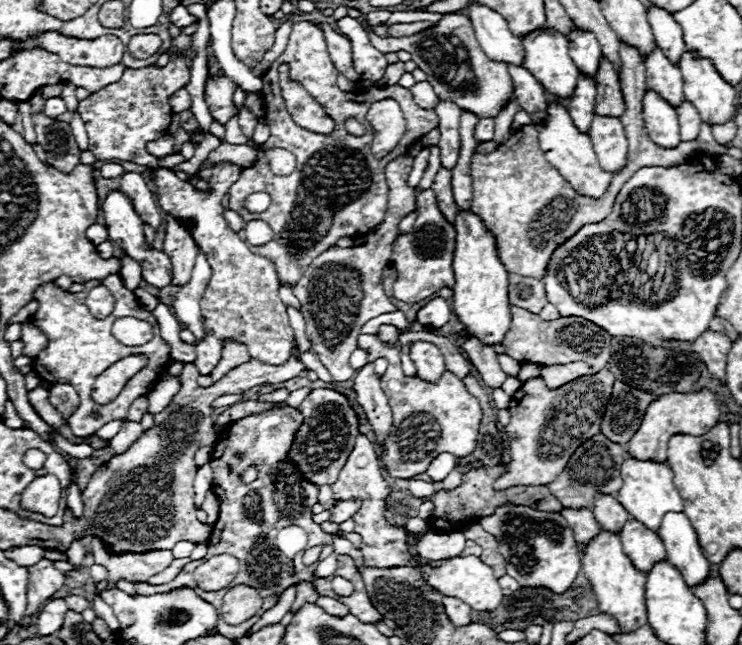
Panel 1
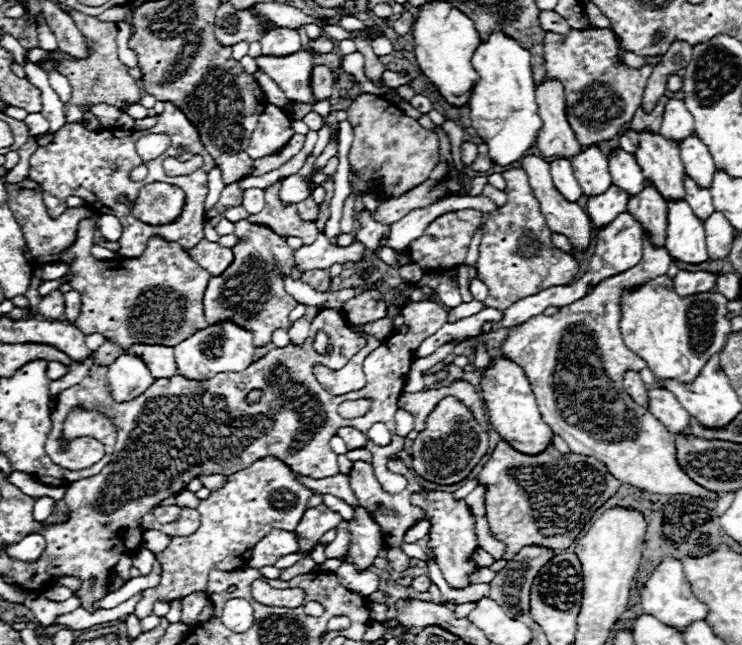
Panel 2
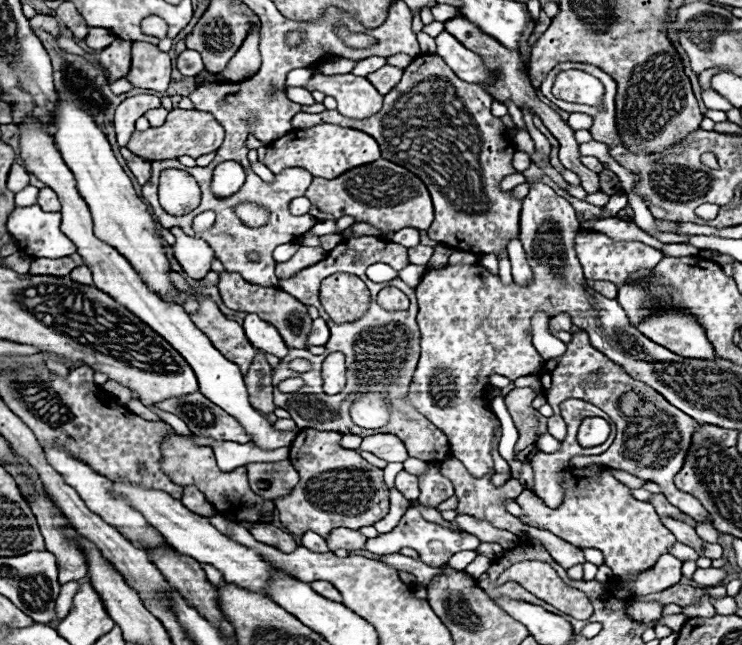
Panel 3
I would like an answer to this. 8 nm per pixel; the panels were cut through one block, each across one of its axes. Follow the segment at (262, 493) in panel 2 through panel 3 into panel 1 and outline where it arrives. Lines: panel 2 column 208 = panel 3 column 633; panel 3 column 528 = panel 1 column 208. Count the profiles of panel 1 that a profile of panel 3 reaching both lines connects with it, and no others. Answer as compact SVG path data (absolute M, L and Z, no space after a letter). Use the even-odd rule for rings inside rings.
M209 490L206 493L205 500L202 504L202 510L206 512L206 523L210 526L214 526L214 523L218 520L220 514L220 501L212 490Z

